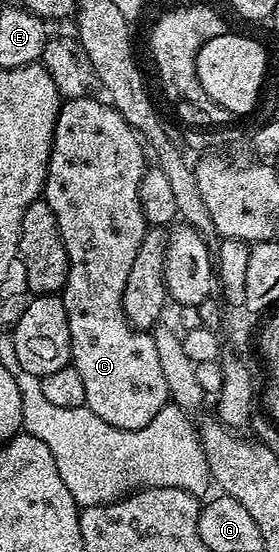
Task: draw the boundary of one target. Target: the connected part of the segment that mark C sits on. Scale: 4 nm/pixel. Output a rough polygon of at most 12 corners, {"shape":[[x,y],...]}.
{"shape":[[95,95],[60,104],[42,196],[85,405],[123,429],[169,403],[128,324],[149,228],[140,135]]}

